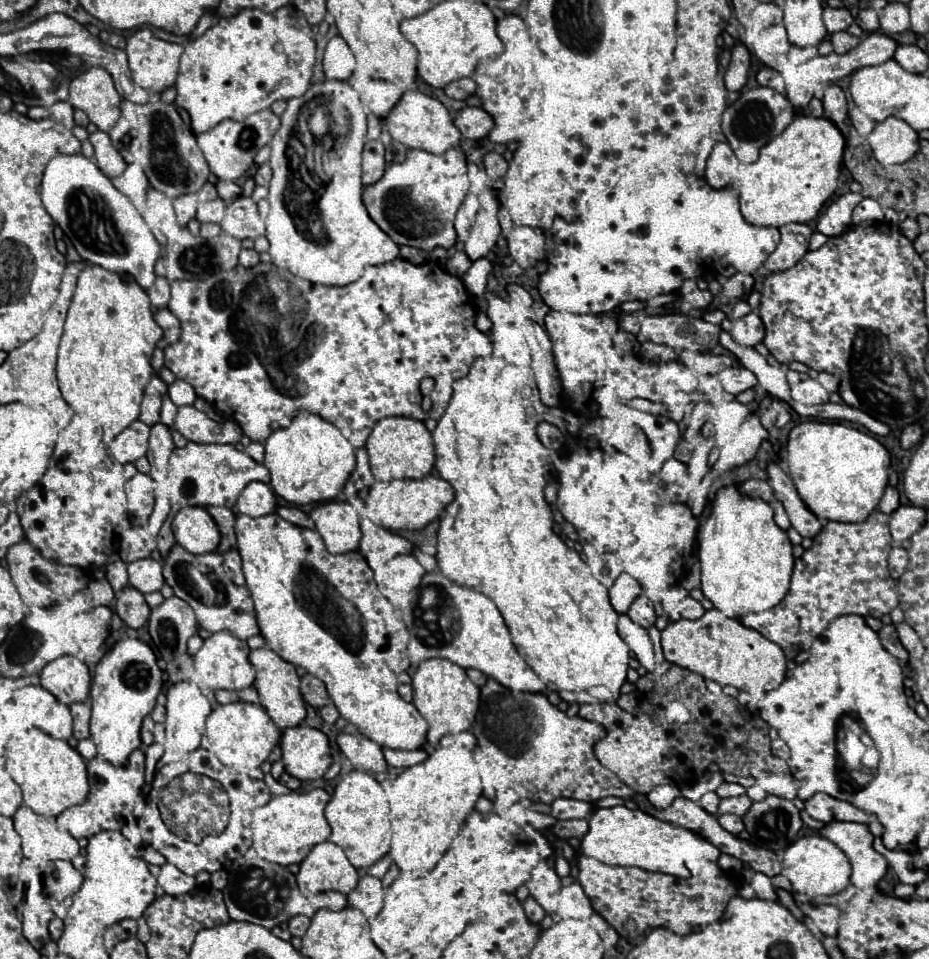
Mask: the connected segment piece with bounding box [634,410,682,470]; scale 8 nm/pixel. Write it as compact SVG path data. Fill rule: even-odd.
M634 410L634 424L640 426L652 446L652 464L658 470L662 462L670 460L674 448L682 436L678 424L666 416L654 416Z

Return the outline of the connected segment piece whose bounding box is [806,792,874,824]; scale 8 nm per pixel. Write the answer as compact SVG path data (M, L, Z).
M814 794L812 798L806 800L806 812L820 820L820 822L834 822L834 820L850 820L850 822L862 822L862 824L868 824L874 820L872 814L844 802L844 800L836 800L828 794Z

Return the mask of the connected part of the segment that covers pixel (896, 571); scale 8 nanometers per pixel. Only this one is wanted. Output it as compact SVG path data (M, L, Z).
M894 546L890 552L890 564L888 564L890 576L894 580L898 580L902 576L902 572L906 570L906 566L908 566L908 552L902 546Z

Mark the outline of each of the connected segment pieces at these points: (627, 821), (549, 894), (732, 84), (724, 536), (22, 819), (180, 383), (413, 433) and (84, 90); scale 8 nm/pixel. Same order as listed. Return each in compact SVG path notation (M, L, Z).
M626 806L594 810L590 816L590 830L582 838L584 856L592 856L592 858L596 858L604 864L612 864L612 866L638 866L648 872L664 872L664 874L678 876L678 878L690 876L690 872L684 864L684 856L688 852L696 852L696 850L700 850L700 856L708 856L708 860L718 860L718 856L720 856L720 850L714 848L714 844L710 844L708 840L702 840L702 836L698 836L696 832L690 832L688 828L678 828L666 820L658 820L652 814L646 814L644 810L630 810Z
M554 858L540 860L540 864L532 870L530 880L526 882L530 896L546 910L552 912L558 906L558 892L562 888L558 874L554 872Z
M738 42L732 50L732 60L730 60L730 66L724 74L724 82L726 82L728 90L740 90L746 84L750 62L752 62L750 50Z
M738 486L718 490L712 510L700 530L700 566L704 596L728 618L770 610L790 588L794 570L792 542L774 522L774 510L764 500L738 496Z
M26 804L18 808L18 812L12 816L14 828L22 838L22 852L26 858L34 860L72 860L80 852L80 844L76 838L72 838L68 832L62 832L56 828L56 824L44 816L34 814Z
M176 380L174 384L168 386L168 396L172 398L172 402L176 406L184 406L184 404L192 404L196 400L196 392L194 388L184 382L184 380Z
M388 416L378 420L374 424L366 450L370 456L370 466L372 474L376 480L390 482L394 478L424 478L426 474L432 472L434 468L434 442L430 430L424 426L424 422L414 420L414 418L404 418L404 416Z
M92 66L70 82L70 100L74 108L84 110L90 120L108 132L120 118L120 94L114 88L110 72L102 66Z

